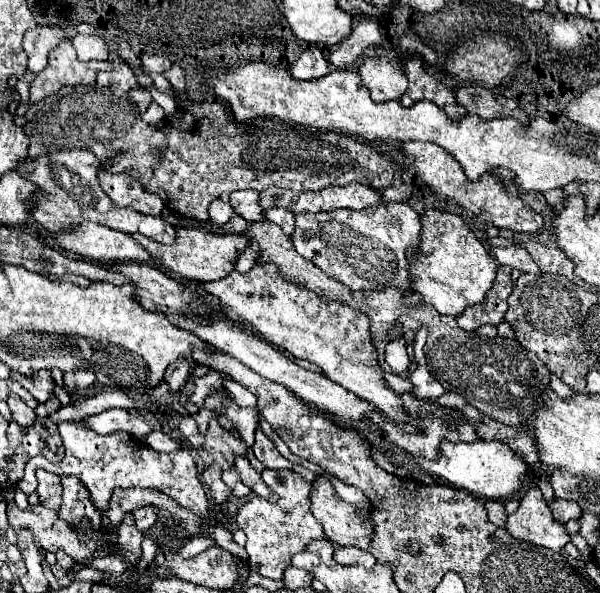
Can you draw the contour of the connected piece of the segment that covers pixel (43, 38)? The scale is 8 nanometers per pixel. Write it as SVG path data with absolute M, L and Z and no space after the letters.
M80 24L72 28L50 28L50 26L38 26L24 34L24 50L28 54L28 68L26 72L38 74L46 68L48 52L56 48L56 42L64 38L74 38L76 34L94 35L94 28L90 24Z

